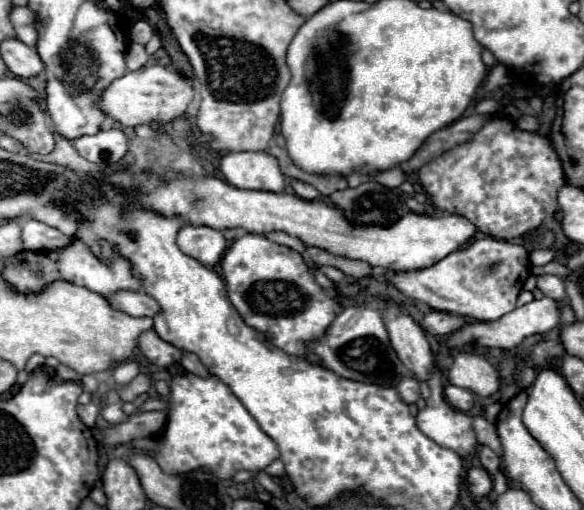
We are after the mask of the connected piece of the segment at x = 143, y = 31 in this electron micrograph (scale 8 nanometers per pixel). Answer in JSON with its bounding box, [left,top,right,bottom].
[130,19,154,45]

